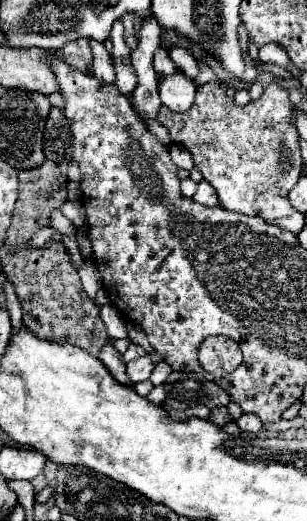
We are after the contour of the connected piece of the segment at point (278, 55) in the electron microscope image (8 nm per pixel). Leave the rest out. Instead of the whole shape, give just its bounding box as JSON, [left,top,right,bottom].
[260,44,290,68]

